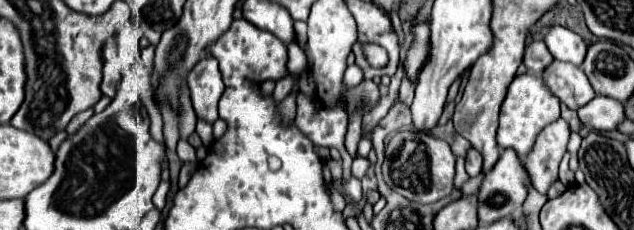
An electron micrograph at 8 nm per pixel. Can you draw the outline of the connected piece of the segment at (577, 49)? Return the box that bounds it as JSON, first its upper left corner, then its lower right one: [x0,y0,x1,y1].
[543,25,587,65]

